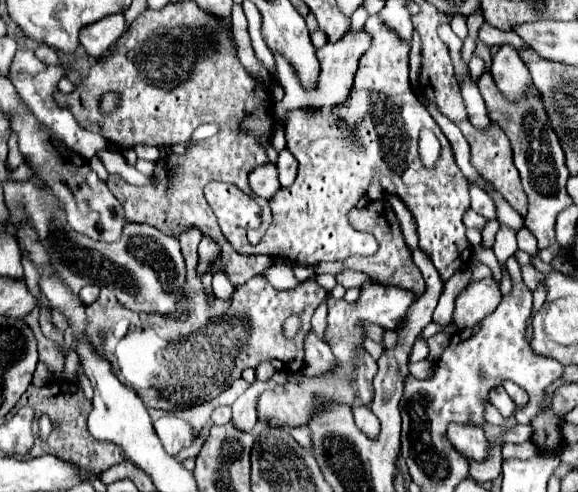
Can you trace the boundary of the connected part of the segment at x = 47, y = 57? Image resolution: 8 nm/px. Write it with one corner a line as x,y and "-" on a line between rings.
40,44
39,49
35,51
36,56
47,64
61,64
61,61
55,50
45,44

